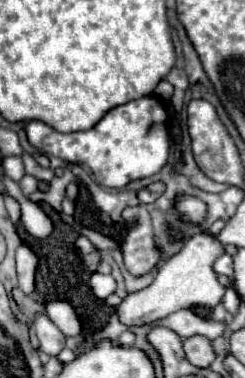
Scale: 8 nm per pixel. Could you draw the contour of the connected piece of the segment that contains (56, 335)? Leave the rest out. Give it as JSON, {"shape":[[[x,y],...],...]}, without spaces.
{"shape":[[[46,313],[34,317],[34,327],[40,339],[40,351],[46,355],[58,355],[64,347],[64,333],[48,319]]]}

